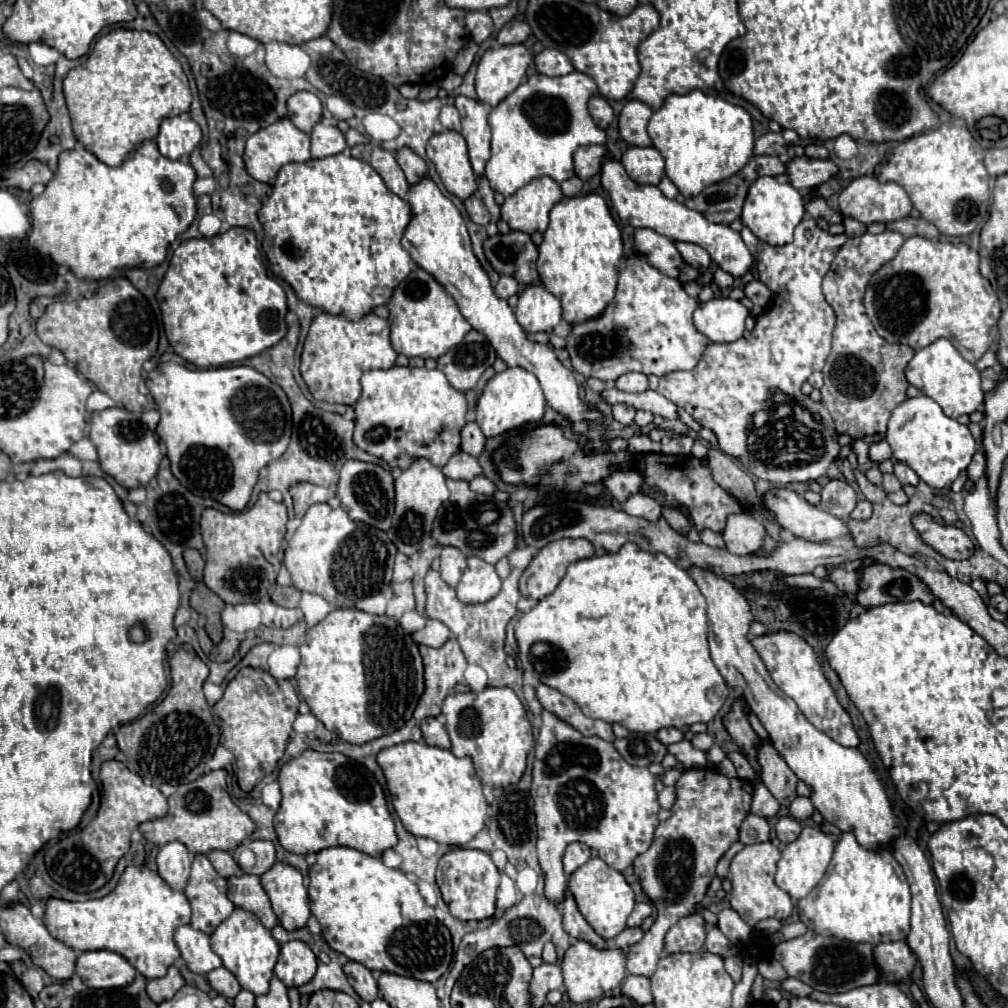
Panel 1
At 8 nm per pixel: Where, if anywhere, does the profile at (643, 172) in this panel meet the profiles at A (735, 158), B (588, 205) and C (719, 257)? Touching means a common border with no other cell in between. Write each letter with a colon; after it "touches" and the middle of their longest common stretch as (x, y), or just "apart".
A: touches (662, 158)
B: apart
C: touches (632, 178)

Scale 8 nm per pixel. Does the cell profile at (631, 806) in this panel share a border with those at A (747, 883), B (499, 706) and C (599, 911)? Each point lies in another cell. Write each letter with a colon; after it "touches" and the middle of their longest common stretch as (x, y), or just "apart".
A: apart
B: touches (534, 742)
C: touches (608, 864)

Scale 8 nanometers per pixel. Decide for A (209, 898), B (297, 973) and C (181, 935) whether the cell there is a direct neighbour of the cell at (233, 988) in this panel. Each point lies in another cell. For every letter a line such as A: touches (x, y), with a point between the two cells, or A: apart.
A: apart
B: apart
C: touches (212, 969)

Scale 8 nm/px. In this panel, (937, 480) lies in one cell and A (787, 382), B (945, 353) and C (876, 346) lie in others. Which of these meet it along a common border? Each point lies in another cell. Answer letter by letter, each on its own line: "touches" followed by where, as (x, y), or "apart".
A: apart
B: touches (940, 407)
C: touches (892, 413)

